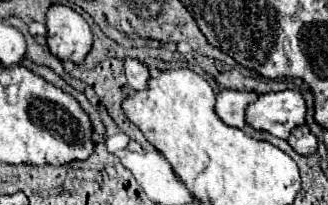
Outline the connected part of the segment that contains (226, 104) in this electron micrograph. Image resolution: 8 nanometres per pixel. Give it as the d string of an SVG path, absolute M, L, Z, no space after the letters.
M224 89L216 95L216 113L218 117L230 125L230 127L244 127L244 109L248 103L256 101L258 95L256 93L246 93L246 91L232 91L232 89Z

